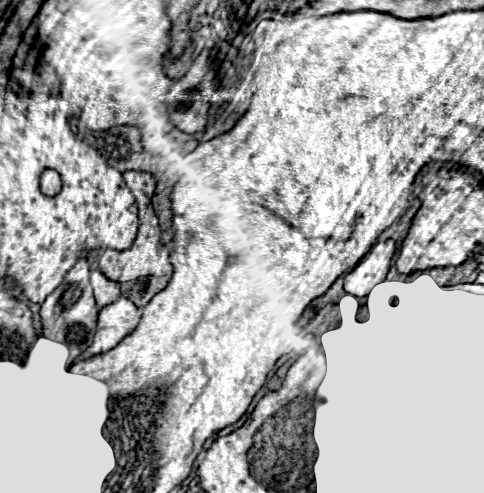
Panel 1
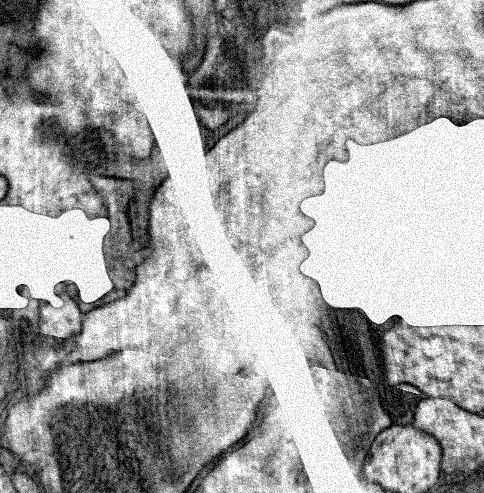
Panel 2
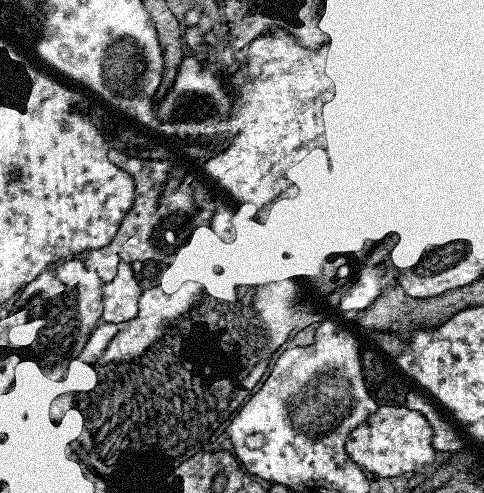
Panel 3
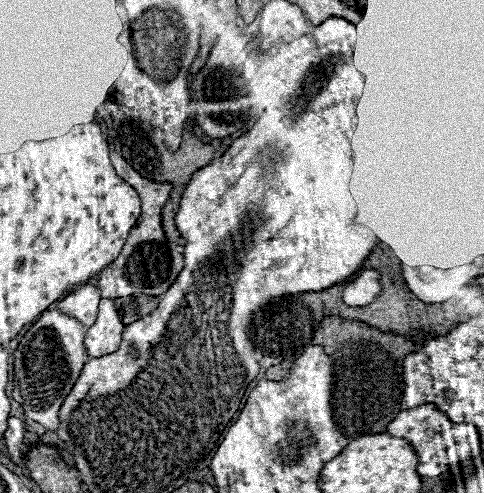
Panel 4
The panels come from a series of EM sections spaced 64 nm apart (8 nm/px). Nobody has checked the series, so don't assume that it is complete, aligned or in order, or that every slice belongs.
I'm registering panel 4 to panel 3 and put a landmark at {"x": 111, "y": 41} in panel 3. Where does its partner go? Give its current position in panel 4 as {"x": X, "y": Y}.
{"x": 146, "y": 17}

